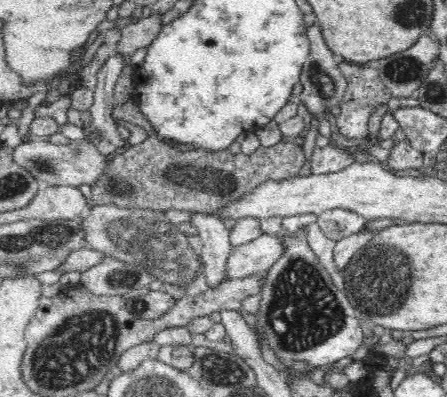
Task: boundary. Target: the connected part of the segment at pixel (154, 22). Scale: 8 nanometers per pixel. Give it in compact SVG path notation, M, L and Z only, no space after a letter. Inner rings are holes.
M151 16L148 18L141 18L136 22L132 22L126 26L121 27L118 31L123 34L121 41L112 48L112 52L123 54L123 56L132 56L137 49L141 47L148 47L150 43L159 35L163 27L161 16Z

